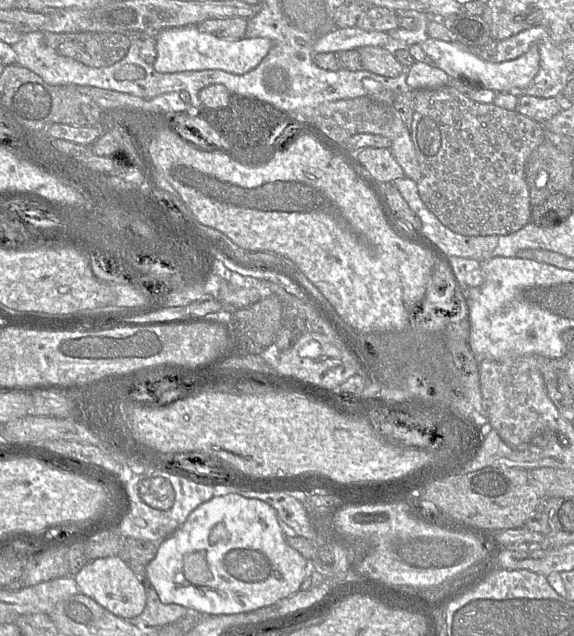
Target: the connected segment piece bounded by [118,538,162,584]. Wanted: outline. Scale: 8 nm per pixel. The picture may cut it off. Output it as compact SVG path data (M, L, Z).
M127 538L125 546L118 556L127 563L127 565L134 571L134 573L142 580L144 584L144 578L146 578L146 576L143 574L143 572L145 572L147 565L155 558L161 543L162 541L147 541Z

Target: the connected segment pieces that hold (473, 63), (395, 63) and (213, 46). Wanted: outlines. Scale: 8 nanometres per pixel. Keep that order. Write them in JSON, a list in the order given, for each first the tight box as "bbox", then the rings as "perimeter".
[{"bbox":[420,37,540,92],"perimeter":[[[428,37],[420,43],[420,46],[434,61],[434,65],[446,72],[450,78],[467,79],[471,83],[484,86],[495,92],[525,89],[531,84],[540,68],[540,54],[537,43],[532,43],[523,55],[502,62],[483,60],[470,51],[461,49],[458,43]]]},{"bbox":[357,46,403,78],"perimeter":[[[363,46],[357,50],[365,70],[390,78],[397,77],[403,71],[402,64],[385,47]]]},{"bbox":[152,26,272,75],"perimeter":[[[196,26],[164,29],[157,33],[155,40],[157,56],[152,66],[159,73],[219,69],[242,75],[256,68],[272,46],[267,37],[228,40],[202,32]]]}]

